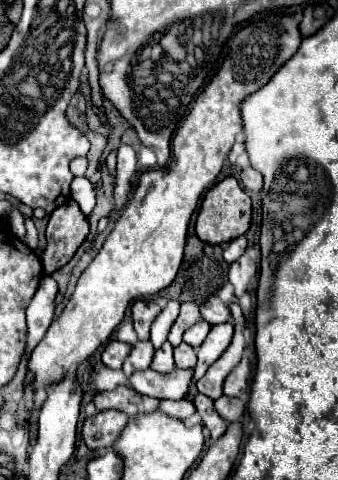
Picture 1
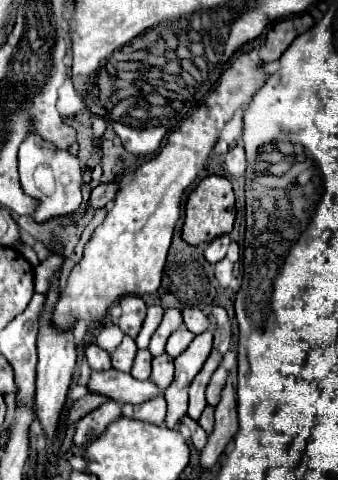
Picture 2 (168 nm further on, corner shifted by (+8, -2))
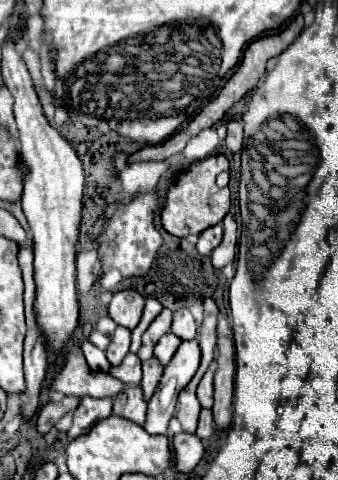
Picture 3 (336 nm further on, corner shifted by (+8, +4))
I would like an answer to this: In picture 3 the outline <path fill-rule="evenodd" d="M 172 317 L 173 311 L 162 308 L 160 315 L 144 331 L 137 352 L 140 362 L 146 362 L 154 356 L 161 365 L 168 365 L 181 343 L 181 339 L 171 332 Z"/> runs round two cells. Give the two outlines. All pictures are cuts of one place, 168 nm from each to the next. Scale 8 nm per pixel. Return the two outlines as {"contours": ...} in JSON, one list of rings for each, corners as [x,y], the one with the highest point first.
{"contours":[[[[162,308],[160,315],[153,319],[148,329],[144,331],[141,337],[141,347],[137,352],[140,362],[146,362],[146,360],[152,358],[156,343],[166,333],[171,332],[172,317],[173,311]]],[[[172,332],[166,333],[158,343],[154,346],[153,356],[160,361],[163,366],[168,365],[169,361],[174,356],[176,349],[180,346],[181,339],[176,337]]]]}

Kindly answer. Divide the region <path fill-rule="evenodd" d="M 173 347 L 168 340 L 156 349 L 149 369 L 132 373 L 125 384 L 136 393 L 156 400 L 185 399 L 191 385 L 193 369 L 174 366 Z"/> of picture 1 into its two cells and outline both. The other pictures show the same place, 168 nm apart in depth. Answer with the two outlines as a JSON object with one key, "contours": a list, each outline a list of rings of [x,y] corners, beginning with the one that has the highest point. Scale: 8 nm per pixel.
{"contours":[[[[168,340],[161,345],[160,349],[156,349],[152,358],[150,368],[158,373],[171,373],[174,366],[173,347]]],[[[172,368],[171,373],[143,369],[126,378],[125,384],[136,393],[156,400],[185,399],[191,385],[193,369]]]]}

